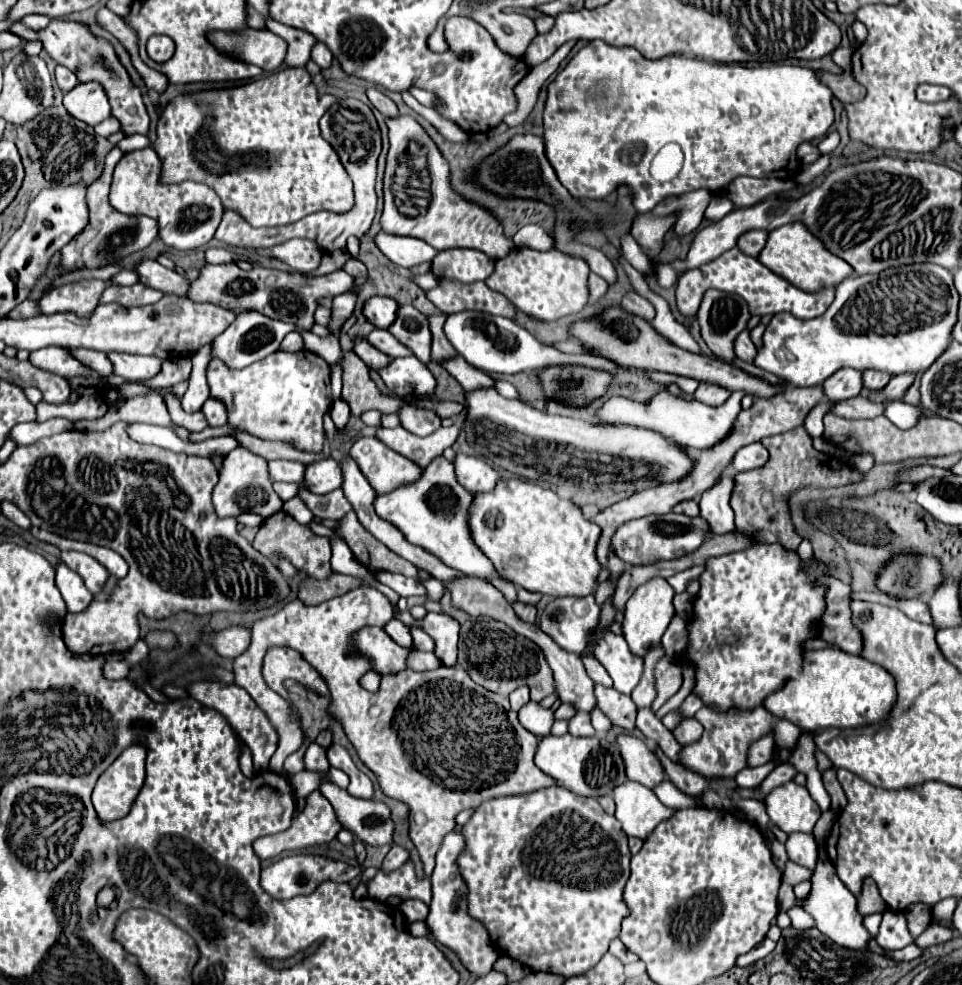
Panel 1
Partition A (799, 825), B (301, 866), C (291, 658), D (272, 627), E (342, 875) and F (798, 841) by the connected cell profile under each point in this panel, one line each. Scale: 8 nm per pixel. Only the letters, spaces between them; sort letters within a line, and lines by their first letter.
A
B E
C
D
F

